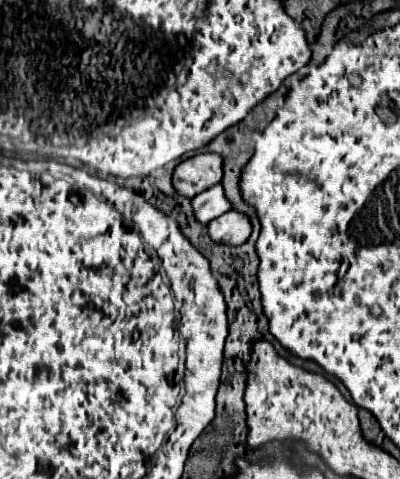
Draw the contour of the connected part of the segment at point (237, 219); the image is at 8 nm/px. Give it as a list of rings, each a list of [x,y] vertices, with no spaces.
[[[227,211],[225,215],[209,223],[209,237],[221,245],[241,245],[251,235],[251,223],[245,215],[237,211]]]

